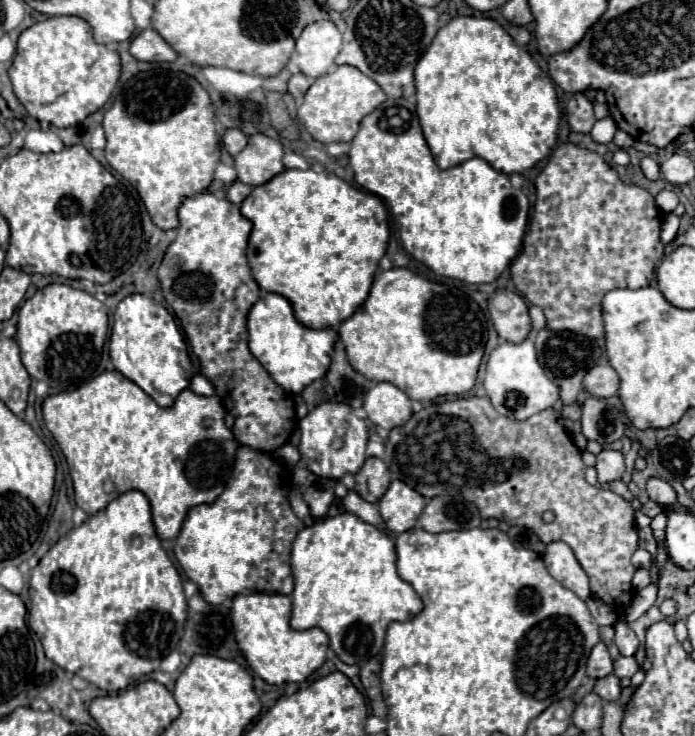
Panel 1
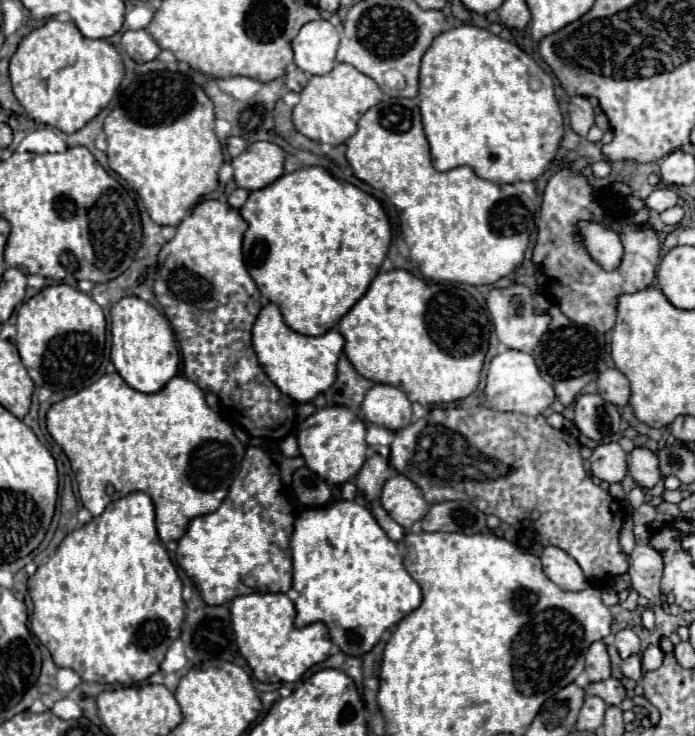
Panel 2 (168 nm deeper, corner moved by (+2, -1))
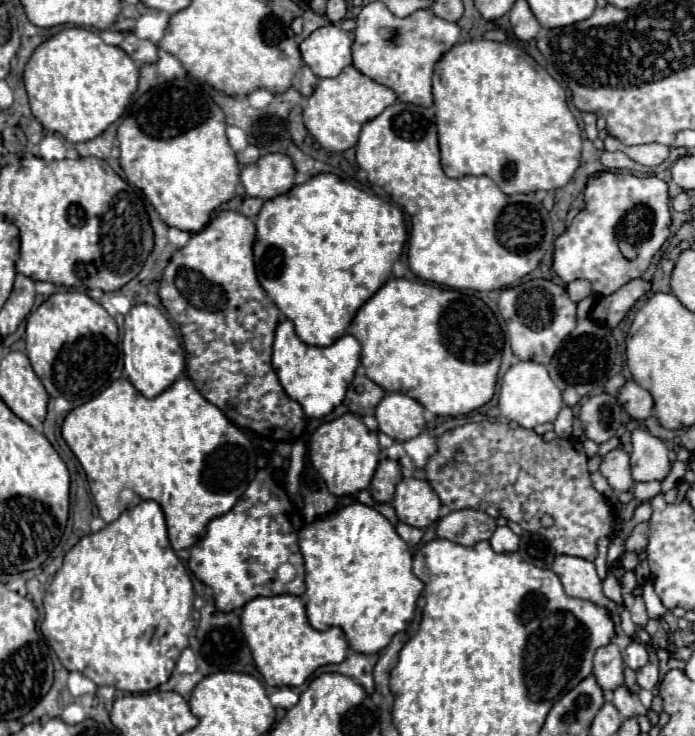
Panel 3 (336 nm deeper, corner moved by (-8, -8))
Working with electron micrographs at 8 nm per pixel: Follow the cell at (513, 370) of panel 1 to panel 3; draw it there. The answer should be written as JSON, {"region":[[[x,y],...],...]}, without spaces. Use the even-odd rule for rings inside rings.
{"region":[[[518,362],[502,378],[498,408],[506,420],[514,420],[522,428],[536,428],[538,424],[548,424],[556,420],[562,408],[562,394],[548,376],[546,366],[536,362]]]}

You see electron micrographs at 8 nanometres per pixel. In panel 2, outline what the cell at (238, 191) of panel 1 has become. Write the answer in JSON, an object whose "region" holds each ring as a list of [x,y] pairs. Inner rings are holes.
{"region":[[[234,189],[230,195],[228,195],[228,205],[234,207],[234,209],[240,209],[248,199],[248,191],[246,189]]]}

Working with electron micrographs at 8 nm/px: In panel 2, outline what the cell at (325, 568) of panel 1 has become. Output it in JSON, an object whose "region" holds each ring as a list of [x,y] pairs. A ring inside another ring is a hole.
{"region":[[[336,501],[328,507],[302,511],[294,523],[290,549],[293,578],[287,595],[295,605],[294,625],[306,627],[316,621],[324,623],[330,629],[330,639],[348,657],[364,657],[380,641],[386,629],[394,627],[422,603],[420,587],[406,573],[398,545],[380,529],[372,513],[354,501]]]}

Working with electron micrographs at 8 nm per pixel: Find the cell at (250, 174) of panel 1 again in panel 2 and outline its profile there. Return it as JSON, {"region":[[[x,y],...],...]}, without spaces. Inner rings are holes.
{"region":[[[256,141],[244,153],[232,159],[234,181],[238,187],[256,191],[276,181],[284,169],[284,151],[276,143]]]}

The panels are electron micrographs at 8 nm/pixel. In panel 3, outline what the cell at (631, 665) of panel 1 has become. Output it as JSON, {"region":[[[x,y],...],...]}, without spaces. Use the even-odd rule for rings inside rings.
{"region":[[[652,662],[646,664],[644,668],[636,670],[636,676],[638,676],[638,684],[646,690],[654,690],[660,682],[660,674],[658,674],[658,666],[654,666]]]}

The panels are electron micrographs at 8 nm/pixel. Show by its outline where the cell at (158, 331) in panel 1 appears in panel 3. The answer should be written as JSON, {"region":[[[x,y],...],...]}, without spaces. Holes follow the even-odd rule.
{"region":[[[150,304],[134,306],[124,320],[124,368],[130,382],[146,396],[154,398],[184,374],[184,350],[168,318]]]}

